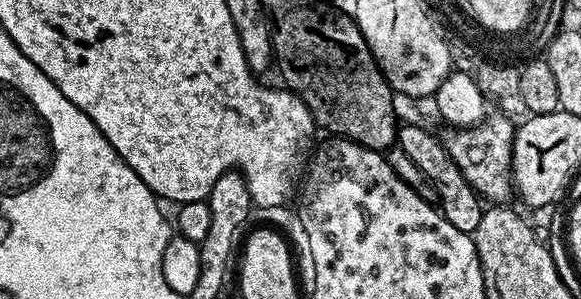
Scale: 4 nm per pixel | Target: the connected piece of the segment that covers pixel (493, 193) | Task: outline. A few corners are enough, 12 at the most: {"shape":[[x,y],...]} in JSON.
{"shape":[[514,122],[453,127],[445,150],[486,202],[514,200]]}

